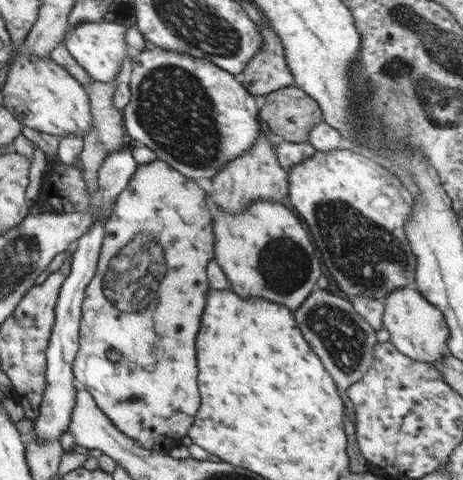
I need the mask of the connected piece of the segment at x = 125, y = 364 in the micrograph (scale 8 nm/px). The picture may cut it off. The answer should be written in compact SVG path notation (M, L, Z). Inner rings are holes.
M159 158L150 163L138 165L134 175L128 180L128 185L118 194L114 202L116 204L104 224L105 236L97 261L96 273L84 291L79 327L80 345L73 361L73 374L76 376L78 385L93 396L97 406L116 425L118 431L138 441L143 449L168 455L166 451L180 445L180 439L186 437L188 429L193 427L194 415L198 412L202 401L197 387L199 371L196 336L200 331L201 317L206 307L206 295L212 288L208 278L208 267L209 262L214 259L214 247L217 241L214 235L212 208L204 189L198 187L188 176L182 175L177 168Z

